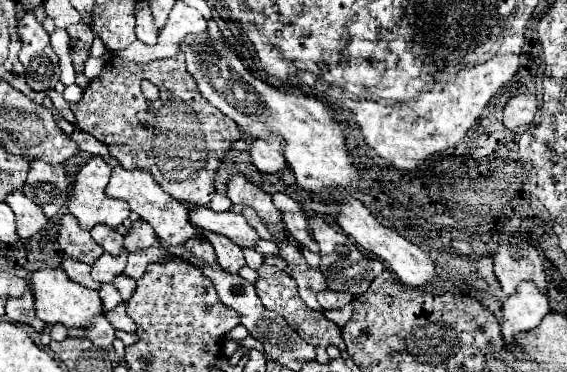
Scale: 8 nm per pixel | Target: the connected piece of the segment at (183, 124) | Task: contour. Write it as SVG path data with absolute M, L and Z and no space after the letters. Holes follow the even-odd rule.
M178 52L172 58L154 60L148 64L128 62L122 58L118 58L116 62L108 62L100 76L94 78L90 86L84 90L82 100L76 106L72 106L72 112L76 116L76 128L80 132L92 134L96 140L106 144L110 156L116 158L124 168L148 170L164 192L168 192L180 202L198 206L208 206L208 202L212 200L216 192L214 172L218 168L218 162L222 160L226 150L232 148L232 142L240 138L238 124L220 110L212 108L212 104L204 100L202 94L196 90L196 82L192 82L192 76L186 70L186 60L182 52ZM142 80L150 80L160 90L158 100L144 100L140 92Z

